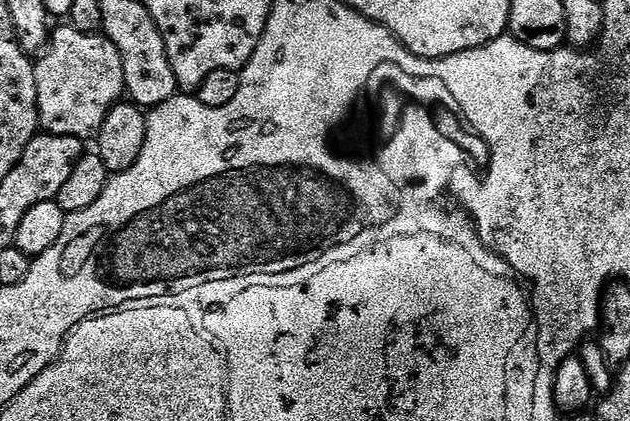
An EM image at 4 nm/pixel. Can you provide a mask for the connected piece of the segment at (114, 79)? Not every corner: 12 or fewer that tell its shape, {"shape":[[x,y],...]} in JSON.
{"shape":[[68,23],[35,61],[37,119],[96,134],[125,93],[123,59]]}

